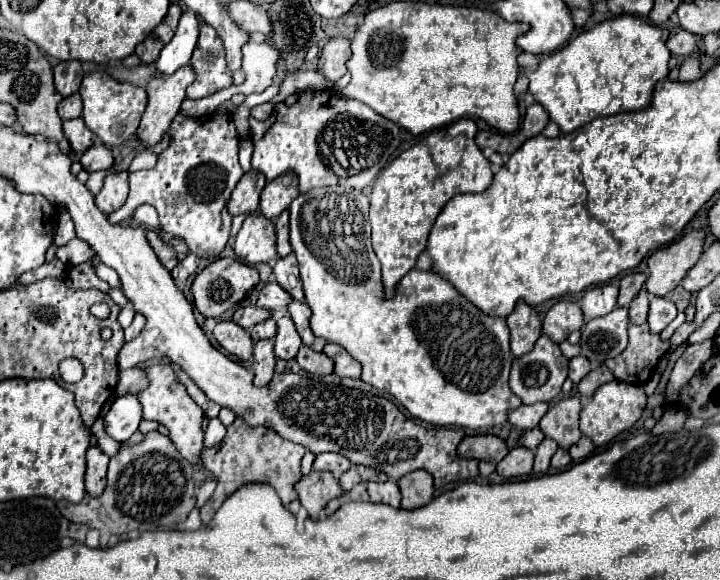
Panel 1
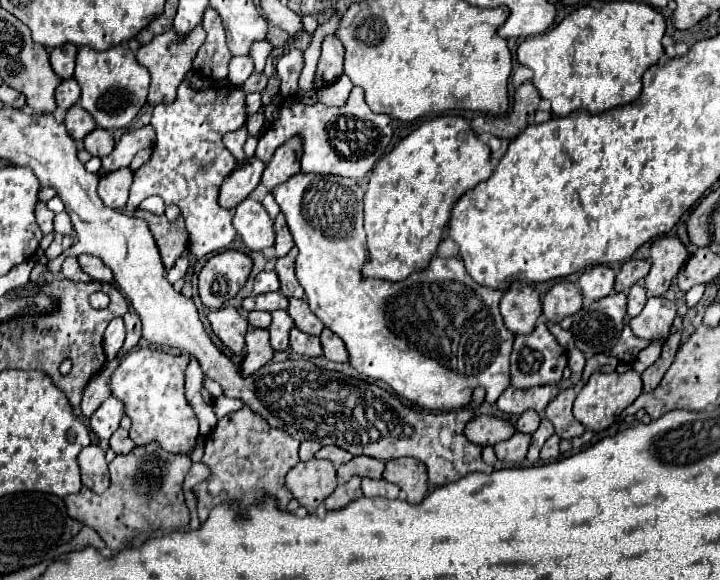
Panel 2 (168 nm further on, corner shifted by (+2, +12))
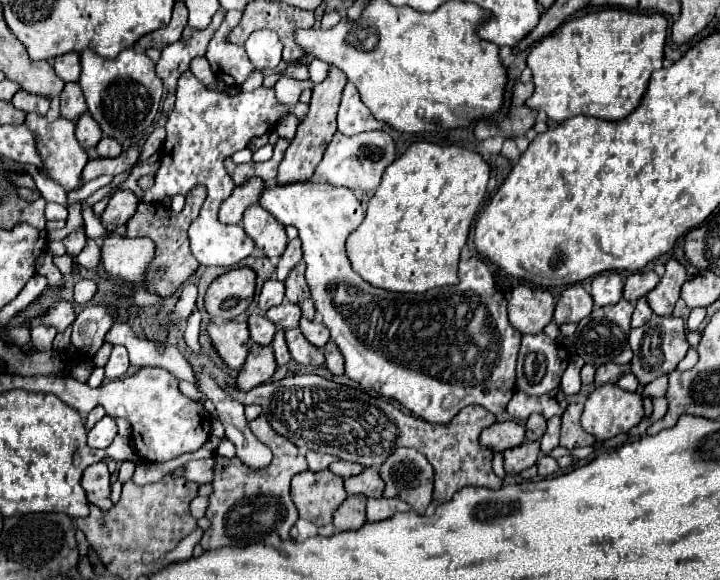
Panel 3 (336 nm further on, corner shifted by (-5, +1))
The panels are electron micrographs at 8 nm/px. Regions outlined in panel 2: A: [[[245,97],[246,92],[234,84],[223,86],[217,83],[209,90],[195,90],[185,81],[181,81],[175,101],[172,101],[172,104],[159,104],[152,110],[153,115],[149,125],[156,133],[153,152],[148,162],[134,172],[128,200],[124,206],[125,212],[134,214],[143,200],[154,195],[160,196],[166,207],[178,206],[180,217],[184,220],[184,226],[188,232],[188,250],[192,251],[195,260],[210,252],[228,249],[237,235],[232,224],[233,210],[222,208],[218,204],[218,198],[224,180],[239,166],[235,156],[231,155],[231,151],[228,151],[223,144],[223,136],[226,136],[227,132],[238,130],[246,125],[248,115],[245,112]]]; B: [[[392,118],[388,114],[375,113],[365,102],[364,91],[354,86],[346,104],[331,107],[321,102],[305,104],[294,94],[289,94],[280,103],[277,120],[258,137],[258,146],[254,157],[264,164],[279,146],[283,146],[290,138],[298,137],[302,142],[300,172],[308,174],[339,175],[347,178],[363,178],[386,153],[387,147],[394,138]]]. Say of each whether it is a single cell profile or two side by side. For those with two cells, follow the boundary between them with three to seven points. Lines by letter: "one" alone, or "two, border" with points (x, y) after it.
A: one
B: one

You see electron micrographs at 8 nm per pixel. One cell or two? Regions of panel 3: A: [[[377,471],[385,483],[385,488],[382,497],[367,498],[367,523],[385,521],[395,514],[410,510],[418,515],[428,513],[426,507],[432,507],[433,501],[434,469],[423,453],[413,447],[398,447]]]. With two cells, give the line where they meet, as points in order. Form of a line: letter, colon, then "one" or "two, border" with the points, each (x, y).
A: two, border (382, 496), (400, 498), (411, 509)

